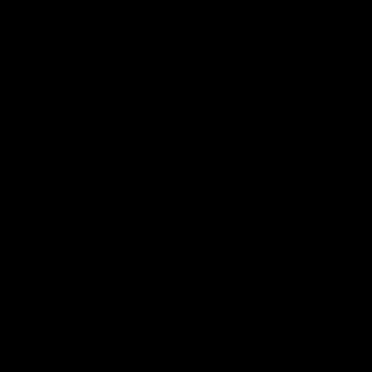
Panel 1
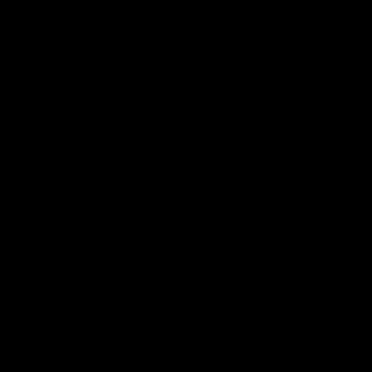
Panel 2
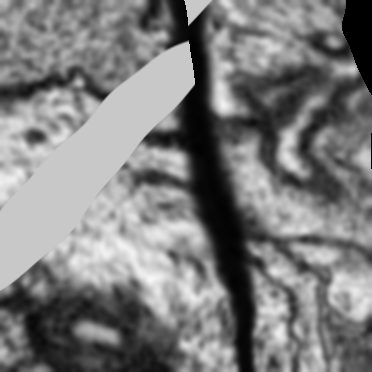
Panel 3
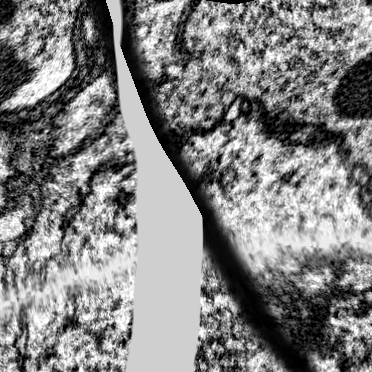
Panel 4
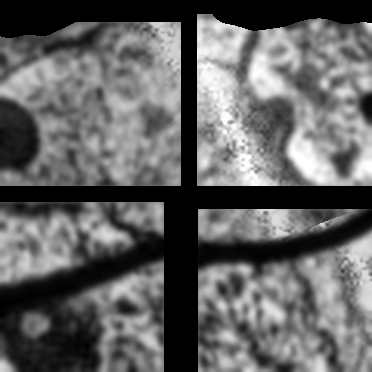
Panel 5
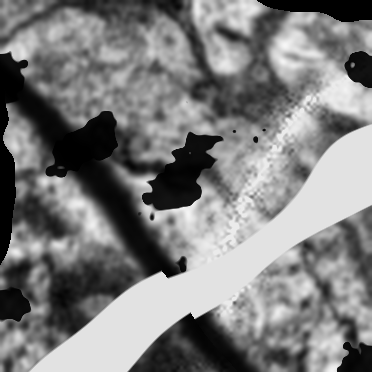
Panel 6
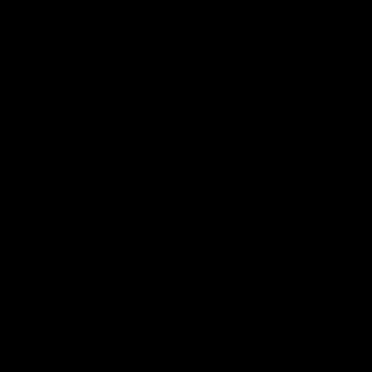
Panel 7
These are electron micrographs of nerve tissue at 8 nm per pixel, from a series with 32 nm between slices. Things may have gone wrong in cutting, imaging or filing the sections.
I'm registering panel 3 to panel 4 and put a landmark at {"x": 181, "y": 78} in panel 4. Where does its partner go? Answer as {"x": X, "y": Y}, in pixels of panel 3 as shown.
{"x": 148, "y": 44}

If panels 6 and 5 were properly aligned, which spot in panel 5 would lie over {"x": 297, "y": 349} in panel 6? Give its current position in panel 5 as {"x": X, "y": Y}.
{"x": 285, "y": 361}

